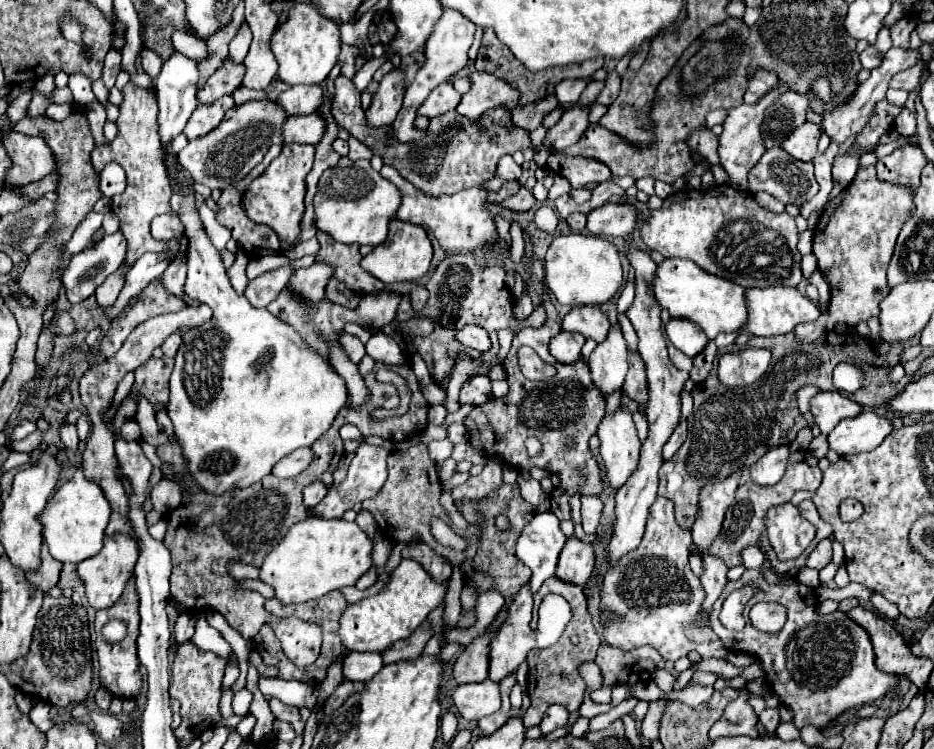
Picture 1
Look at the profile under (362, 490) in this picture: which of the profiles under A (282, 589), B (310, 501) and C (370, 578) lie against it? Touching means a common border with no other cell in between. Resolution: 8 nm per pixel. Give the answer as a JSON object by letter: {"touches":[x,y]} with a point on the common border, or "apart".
{"A":{"touches":[326,518]},"B":{"touches":[321,500]},"C":"apart"}

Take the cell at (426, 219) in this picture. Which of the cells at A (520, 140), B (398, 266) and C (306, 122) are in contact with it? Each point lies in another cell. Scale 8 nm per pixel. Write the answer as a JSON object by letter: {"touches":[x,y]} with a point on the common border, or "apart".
{"A":{"touches":[425,192]},"B":{"touches":[411,223]},"C":"apart"}

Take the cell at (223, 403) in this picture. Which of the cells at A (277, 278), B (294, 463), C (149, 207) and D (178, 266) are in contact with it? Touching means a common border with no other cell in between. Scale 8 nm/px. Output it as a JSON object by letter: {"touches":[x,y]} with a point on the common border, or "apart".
{"A":{"touches":[252,304]},"B":{"touches":[288,454]},"C":{"touches":[170,203]},"D":{"touches":[184,283]}}

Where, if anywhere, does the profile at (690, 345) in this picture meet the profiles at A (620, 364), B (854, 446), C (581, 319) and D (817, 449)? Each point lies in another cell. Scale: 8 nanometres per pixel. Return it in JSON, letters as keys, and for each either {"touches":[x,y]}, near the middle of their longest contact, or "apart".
{"A":"apart","B":"apart","C":"apart","D":"apart"}

